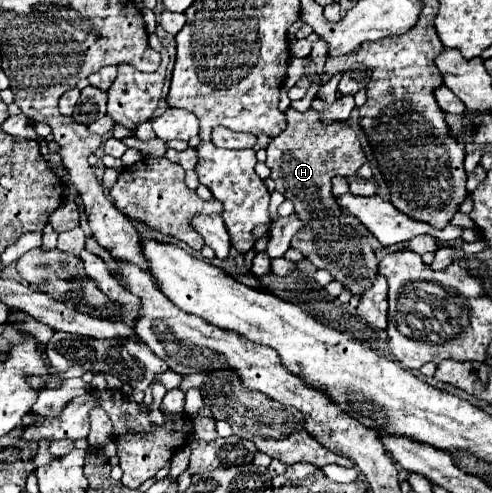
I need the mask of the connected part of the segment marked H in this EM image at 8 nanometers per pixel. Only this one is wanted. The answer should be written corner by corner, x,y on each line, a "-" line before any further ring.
310,110
306,114
294,114
290,120
290,132
282,132
280,136
272,138
268,148
268,160
266,166
272,170
272,180
276,182
276,190
282,192
296,208
296,216
304,222
302,230
294,236
292,248
300,250
316,268
328,270
332,274
332,280
342,282
342,286
352,294
352,296
362,296
366,288
370,288
376,270
378,270
378,260
370,244
370,232
366,226
362,226
360,220
348,218
344,214
334,196
332,196
332,178
334,176
346,176
346,168
360,168
366,162
366,154
362,152
362,146
354,134
354,130
346,122
334,122
334,124
320,124
318,122
318,112

